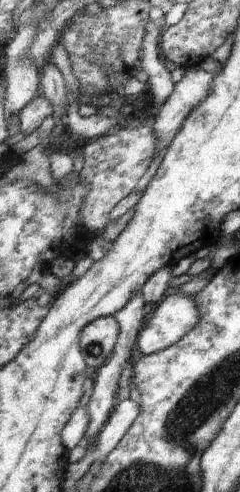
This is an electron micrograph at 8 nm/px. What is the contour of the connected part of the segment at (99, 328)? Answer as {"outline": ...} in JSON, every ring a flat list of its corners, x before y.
{"outline":[[114,316,100,318,84,328,81,350,90,369,97,371,111,359,119,335,120,324]]}

